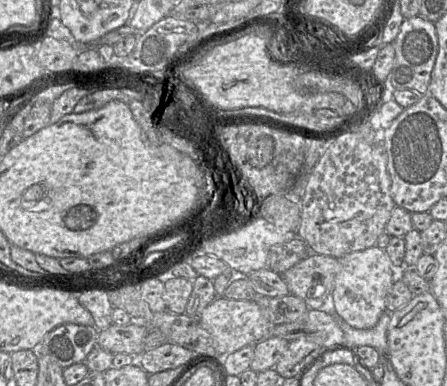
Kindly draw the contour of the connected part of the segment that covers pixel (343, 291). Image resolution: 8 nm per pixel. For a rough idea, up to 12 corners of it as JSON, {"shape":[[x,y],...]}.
{"shape":[[376,245],[339,259],[335,314],[370,329],[397,269]]}

